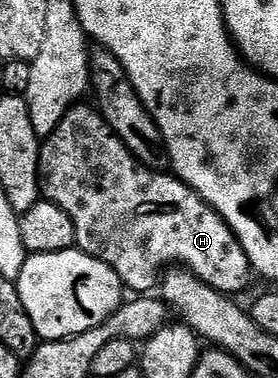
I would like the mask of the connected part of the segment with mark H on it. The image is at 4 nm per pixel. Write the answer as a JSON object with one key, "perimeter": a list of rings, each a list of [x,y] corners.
{"perimeter":[[[87,105],[74,106],[65,116],[65,120],[60,124],[58,130],[42,139],[39,148],[39,184],[42,197],[48,202],[57,203],[65,212],[69,212],[69,220],[73,220],[78,249],[84,250],[89,256],[93,256],[103,263],[109,264],[117,272],[119,281],[133,294],[148,293],[150,291],[148,290],[149,286],[158,287],[161,282],[161,273],[165,269],[172,266],[184,266],[193,271],[199,279],[209,283],[215,290],[222,290],[228,296],[239,296],[239,293],[250,284],[251,278],[253,279],[253,267],[249,256],[239,242],[239,238],[228,228],[227,221],[205,199],[199,197],[199,193],[192,190],[182,178],[171,172],[150,170],[145,164],[138,162],[133,156],[133,152],[123,143],[123,139],[115,135],[113,128],[108,126],[102,113],[94,105],[92,105],[93,107]]]}

